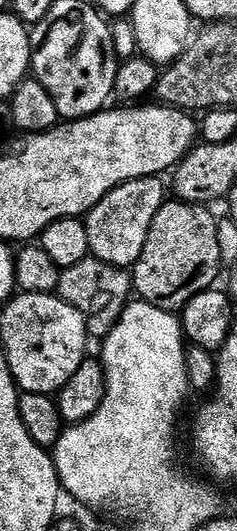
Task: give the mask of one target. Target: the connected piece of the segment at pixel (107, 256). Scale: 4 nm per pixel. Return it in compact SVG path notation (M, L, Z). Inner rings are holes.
M144 176L123 182L87 213L83 223L87 230L89 251L96 259L116 268L132 269L139 254L143 254L155 214L159 214L159 210L167 203L167 184L163 181L161 176Z

